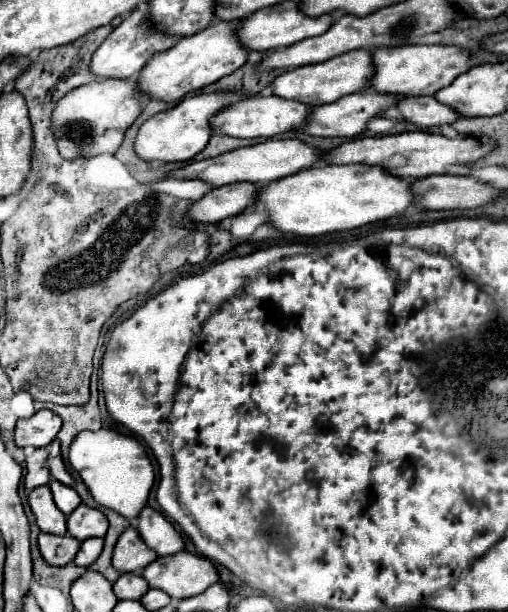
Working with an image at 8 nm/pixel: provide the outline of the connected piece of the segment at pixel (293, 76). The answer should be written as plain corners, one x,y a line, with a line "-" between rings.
358,49
358,51
342,53
318,65
302,65
302,67
290,69
272,81
272,89
274,89
274,95
278,97
294,99
316,107
324,103
334,103
344,95
368,89
366,79
370,79
370,75
374,75
374,63
370,63
370,51

